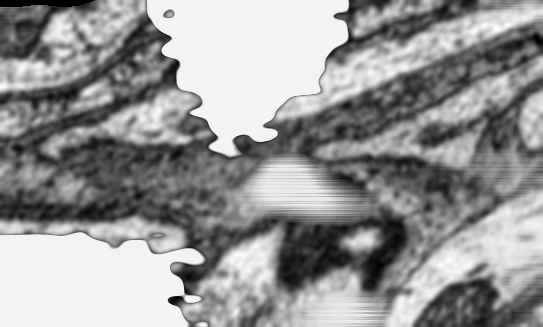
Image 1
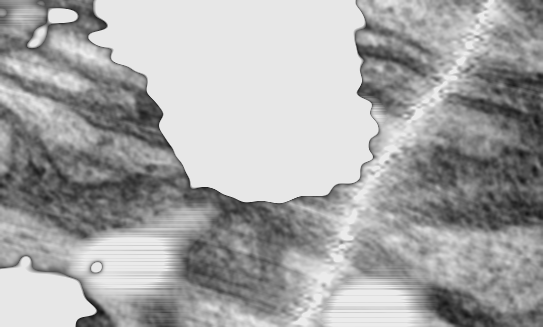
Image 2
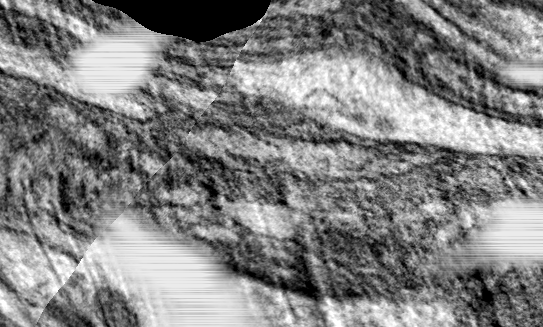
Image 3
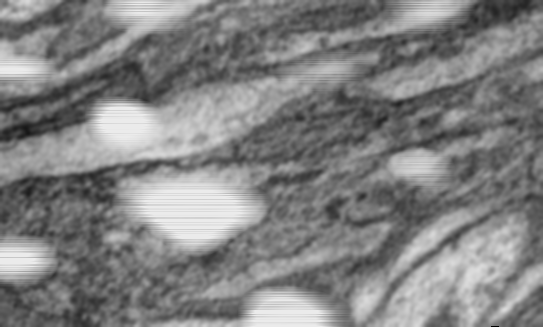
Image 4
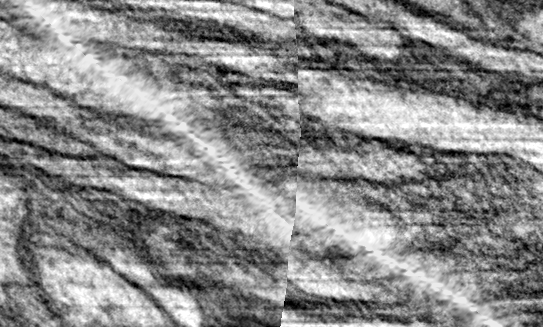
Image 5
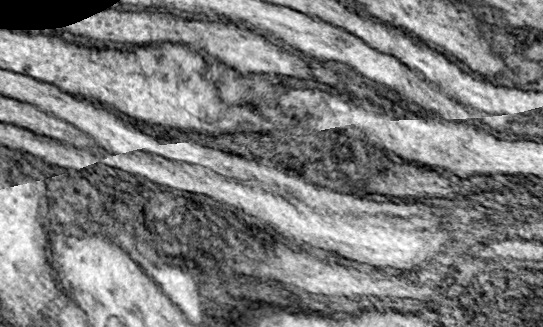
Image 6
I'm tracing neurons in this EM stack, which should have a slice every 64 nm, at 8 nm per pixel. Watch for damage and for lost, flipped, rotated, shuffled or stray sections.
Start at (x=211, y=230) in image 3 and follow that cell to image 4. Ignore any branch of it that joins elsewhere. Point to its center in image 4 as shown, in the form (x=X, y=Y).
(x=338, y=243)

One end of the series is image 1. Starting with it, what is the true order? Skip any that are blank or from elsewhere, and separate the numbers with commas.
1, 2, 3, 4, 5, 6

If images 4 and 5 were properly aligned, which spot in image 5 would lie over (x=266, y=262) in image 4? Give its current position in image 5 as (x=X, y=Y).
(x=279, y=283)

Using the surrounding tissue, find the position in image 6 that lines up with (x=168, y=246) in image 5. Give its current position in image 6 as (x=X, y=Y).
(x=174, y=219)

